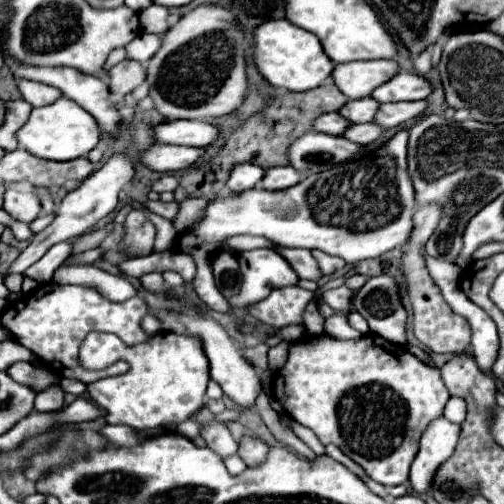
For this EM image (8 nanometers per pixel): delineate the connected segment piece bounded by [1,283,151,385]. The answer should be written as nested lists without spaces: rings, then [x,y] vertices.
[[[45,283],[45,285],[39,285],[31,295],[23,295],[21,299],[11,301],[7,305],[5,311],[1,313],[1,327],[11,331],[15,335],[15,341],[27,347],[35,357],[47,363],[55,373],[61,373],[63,377],[69,377],[69,379],[79,379],[87,385],[103,377],[121,375],[129,369],[125,361],[115,361],[113,365],[101,371],[91,371],[91,369],[81,367],[79,347],[83,339],[87,337],[87,333],[91,331],[113,333],[121,341],[125,341],[125,345],[145,343],[145,339],[151,339],[151,335],[147,335],[141,329],[141,319],[147,315],[147,311],[149,307],[145,299],[141,299],[139,295],[123,303],[113,303],[105,299],[95,287]]]

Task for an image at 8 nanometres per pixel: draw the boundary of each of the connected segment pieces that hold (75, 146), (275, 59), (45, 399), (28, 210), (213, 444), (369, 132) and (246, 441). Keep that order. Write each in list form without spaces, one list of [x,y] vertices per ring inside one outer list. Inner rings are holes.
[[[61,97],[51,105],[33,109],[29,121],[19,129],[17,139],[21,149],[33,153],[35,157],[51,159],[51,161],[71,161],[95,149],[101,139],[101,133],[93,115],[89,115],[85,109],[69,101],[67,97]]]
[[[269,19],[255,29],[255,65],[273,87],[289,91],[309,91],[319,87],[335,67],[321,49],[317,35],[293,25],[287,19]]]
[[[61,385],[47,387],[45,391],[37,393],[35,409],[37,411],[57,411],[59,407],[63,407],[63,397],[65,397],[65,391],[61,389]]]
[[[7,187],[5,199],[3,199],[3,209],[17,221],[31,223],[33,219],[39,217],[41,213],[41,203],[31,191],[17,191],[13,187]]]
[[[207,405],[201,407],[201,411],[197,411],[197,415],[193,415],[193,421],[197,421],[201,425],[201,437],[207,441],[207,447],[213,449],[217,455],[227,457],[237,451],[237,443],[231,437],[227,425],[215,421],[215,417]]]
[[[361,123],[361,125],[351,125],[343,137],[355,141],[355,143],[361,143],[361,145],[367,145],[367,143],[373,143],[377,141],[381,135],[383,135],[383,127],[379,127],[377,123]]]
[[[243,437],[239,441],[239,455],[241,459],[247,463],[247,465],[259,465],[265,461],[267,457],[267,451],[269,451],[269,445],[265,445],[263,441],[259,439],[251,439],[251,437]]]

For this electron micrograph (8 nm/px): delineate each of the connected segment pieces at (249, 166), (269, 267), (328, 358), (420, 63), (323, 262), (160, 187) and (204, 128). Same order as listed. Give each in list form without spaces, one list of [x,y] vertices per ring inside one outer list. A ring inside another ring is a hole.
[[[243,163],[243,165],[237,165],[231,171],[227,187],[233,193],[241,193],[241,191],[247,191],[247,189],[253,189],[263,177],[265,177],[265,169],[263,167],[257,167],[253,163]]]
[[[251,249],[237,255],[243,271],[243,287],[237,297],[231,297],[233,307],[245,307],[265,299],[275,287],[297,285],[297,273],[273,249]]]
[[[327,333],[289,347],[285,365],[273,375],[273,393],[289,417],[309,427],[323,445],[337,445],[347,457],[359,463],[371,479],[387,487],[401,485],[409,479],[409,467],[417,455],[419,439],[425,427],[443,415],[443,407],[449,399],[439,369],[421,363],[403,345],[389,343],[377,335],[337,339]],[[363,387],[377,393],[377,405],[375,401],[373,405],[371,401],[365,405],[361,397],[351,397],[351,393],[359,393]],[[363,417],[367,431],[365,441],[359,437]]]
[[[425,49],[415,57],[415,69],[419,75],[425,75],[431,69],[431,49]]]
[[[313,249],[311,253],[313,253],[313,257],[317,259],[323,275],[333,275],[335,271],[341,271],[341,269],[347,265],[341,257],[333,257],[333,255],[327,255],[327,253],[323,253],[323,251]]]
[[[163,175],[159,181],[153,183],[153,191],[163,193],[163,191],[175,191],[179,187],[179,177],[177,175]]]
[[[165,121],[155,129],[157,143],[207,147],[217,141],[221,129],[207,121]]]

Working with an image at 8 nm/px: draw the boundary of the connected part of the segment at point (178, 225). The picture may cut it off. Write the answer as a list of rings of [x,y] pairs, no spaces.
[[[207,197],[183,201],[183,203],[181,203],[181,209],[179,209],[179,215],[177,215],[177,219],[173,221],[175,229],[177,229],[179,233],[185,233],[187,229],[191,229],[193,223],[201,219],[201,213],[205,211],[207,205],[209,205],[209,199],[207,199]]]

